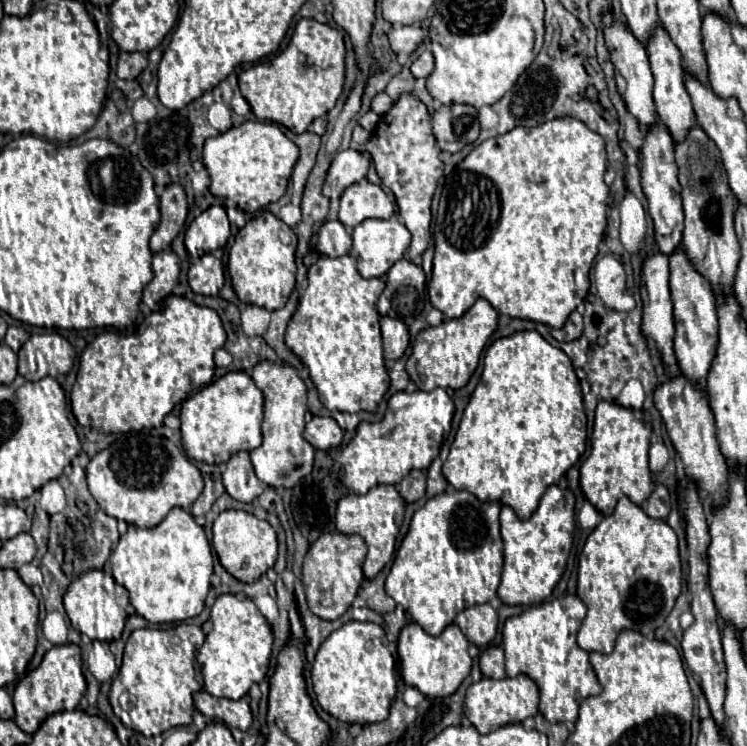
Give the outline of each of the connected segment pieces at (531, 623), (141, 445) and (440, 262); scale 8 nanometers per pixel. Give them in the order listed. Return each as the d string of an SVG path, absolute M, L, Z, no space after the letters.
M566 595L554 601L534 605L516 617L508 617L502 629L502 641L504 641L504 653L506 653L506 675L516 677L520 673L526 673L528 677L532 677L540 689L540 711L548 721L554 721L554 723L576 721L580 701L590 695L602 693L602 685L598 683L598 677L588 661L588 653L580 649L576 643L576 635L584 617L586 617L584 601L578 595Z
M150 431L126 433L96 453L86 467L86 481L100 509L138 527L156 527L172 507L190 509L204 489L200 469L166 437Z
M558 117L552 121L546 121L542 125L536 125L532 129L528 127L518 127L512 129L504 135L498 135L494 139L486 139L478 147L470 151L470 155L456 167L444 183L442 197L440 197L440 207L436 215L436 229L434 229L434 269L432 269L432 279L428 285L428 295L430 301L436 309L440 309L446 317L456 319L466 313L466 309L472 307L472 303L478 297L488 299L494 309L508 317L520 317L520 319L532 319L536 323L544 323L548 327L562 327L568 319L568 315L580 304L584 303L590 287L589 271L594 257L598 255L598 245L604 238L604 231L607 226L607 204L608 187L604 183L604 173L606 173L606 147L604 139L590 131L582 121L574 117Z

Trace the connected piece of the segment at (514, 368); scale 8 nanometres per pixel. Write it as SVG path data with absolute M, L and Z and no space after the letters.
M516 331L496 339L486 349L482 377L464 409L442 473L454 489L470 491L480 501L500 501L502 505L512 507L520 519L528 519L536 511L544 491L558 483L585 449L583 396L570 357L544 341L538 331Z

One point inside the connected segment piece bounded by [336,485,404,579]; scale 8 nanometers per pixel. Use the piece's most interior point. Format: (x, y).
(377, 516)

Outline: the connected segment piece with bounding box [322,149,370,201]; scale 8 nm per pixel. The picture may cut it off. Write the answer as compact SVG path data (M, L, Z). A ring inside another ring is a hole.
M356 149L340 151L330 165L330 171L328 171L328 177L326 177L326 183L322 189L324 195L330 201L338 201L346 187L350 187L366 177L368 167L370 167L370 161L360 151L356 151Z

